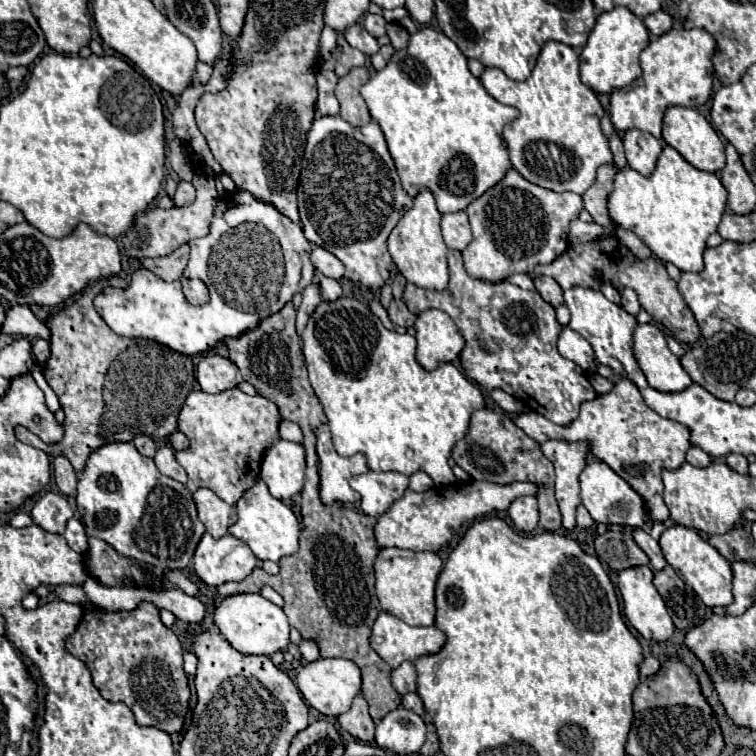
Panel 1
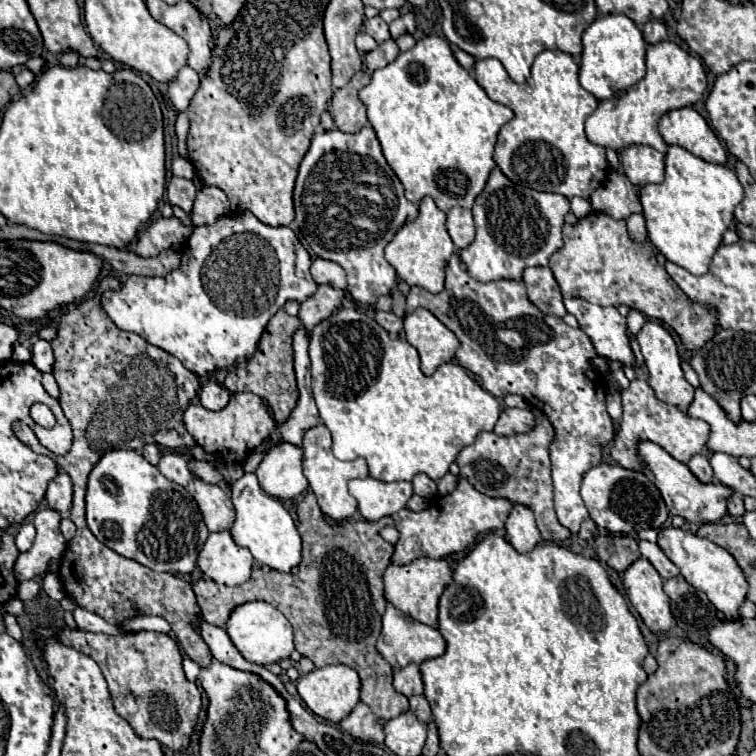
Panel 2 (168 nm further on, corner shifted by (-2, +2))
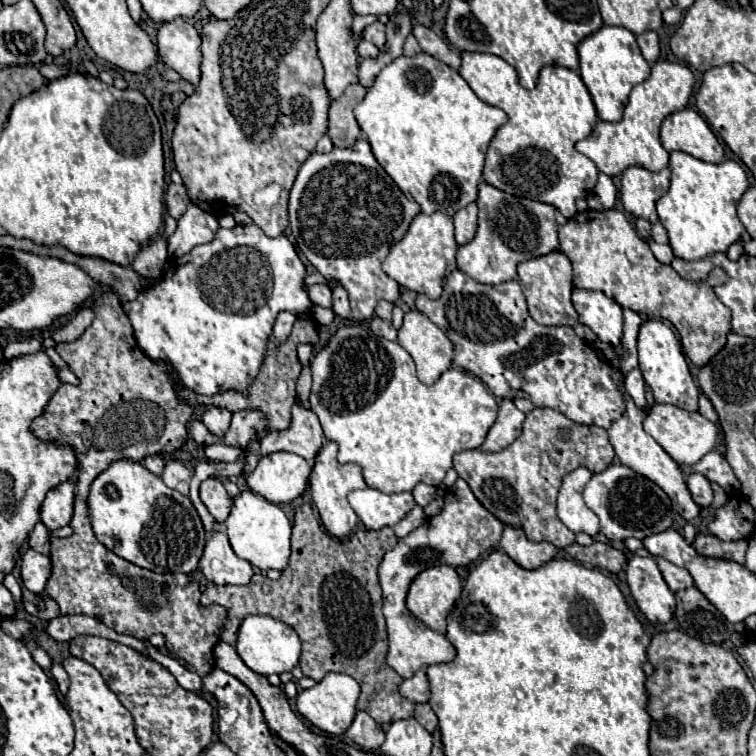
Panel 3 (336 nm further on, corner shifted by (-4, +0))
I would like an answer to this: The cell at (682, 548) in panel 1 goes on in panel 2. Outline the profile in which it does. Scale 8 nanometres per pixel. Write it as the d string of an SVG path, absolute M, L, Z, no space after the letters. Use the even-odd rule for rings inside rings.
M672 526L662 528L658 532L658 546L680 568L686 582L690 582L694 588L698 588L710 598L710 602L724 614L726 622L732 622L734 618L738 618L738 610L748 594L748 580L742 568L738 568L738 562L730 552L712 544L710 540L698 538L692 532L686 532L682 528L672 528Z

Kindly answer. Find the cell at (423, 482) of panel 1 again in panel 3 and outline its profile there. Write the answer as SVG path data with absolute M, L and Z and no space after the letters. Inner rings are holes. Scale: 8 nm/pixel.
M416 484L416 486L414 486L414 490L412 490L412 494L414 494L416 504L426 506L426 504L428 504L428 502L434 498L434 494L436 494L436 486L428 486L428 484Z

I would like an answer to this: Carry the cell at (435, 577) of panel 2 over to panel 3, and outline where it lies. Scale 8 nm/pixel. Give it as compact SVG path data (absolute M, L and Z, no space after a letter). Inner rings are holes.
M432 566L420 572L410 588L406 606L434 632L446 632L446 616L460 596L462 584L452 566Z

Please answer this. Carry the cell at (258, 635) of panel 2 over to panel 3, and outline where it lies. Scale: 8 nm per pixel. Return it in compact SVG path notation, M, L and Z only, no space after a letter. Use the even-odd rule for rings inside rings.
M250 614L240 624L236 652L240 654L240 658L244 660L248 668L252 668L254 672L262 676L270 676L270 674L282 674L282 672L292 670L298 664L300 646L302 642L298 634L294 632L294 628L290 628L282 620L272 618L268 614Z

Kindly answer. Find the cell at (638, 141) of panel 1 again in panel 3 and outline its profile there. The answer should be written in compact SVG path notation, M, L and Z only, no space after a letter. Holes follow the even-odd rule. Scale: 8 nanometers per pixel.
M628 166L620 176L622 202L628 212L642 216L652 224L658 222L656 200L668 192L670 186L670 168L660 172L650 172L642 166Z

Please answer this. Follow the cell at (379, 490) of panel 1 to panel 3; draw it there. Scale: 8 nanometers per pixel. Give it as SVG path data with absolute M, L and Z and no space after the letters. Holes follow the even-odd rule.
M374 488L352 490L348 494L348 502L368 530L380 530L382 526L394 526L416 504L410 492L384 494Z

